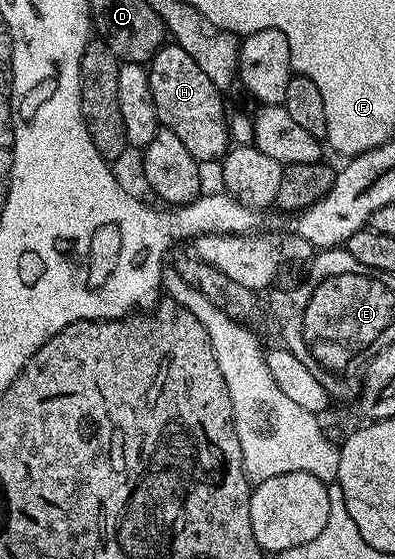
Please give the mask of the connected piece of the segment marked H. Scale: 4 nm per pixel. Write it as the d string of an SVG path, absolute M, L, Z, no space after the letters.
M173 41L163 45L150 59L148 70L152 101L156 101L159 124L165 130L176 133L176 137L180 137L180 142L184 144L184 149L188 149L194 159L221 160L231 142L227 127L228 110L222 104L223 92L208 79L204 70L196 65L196 61Z

